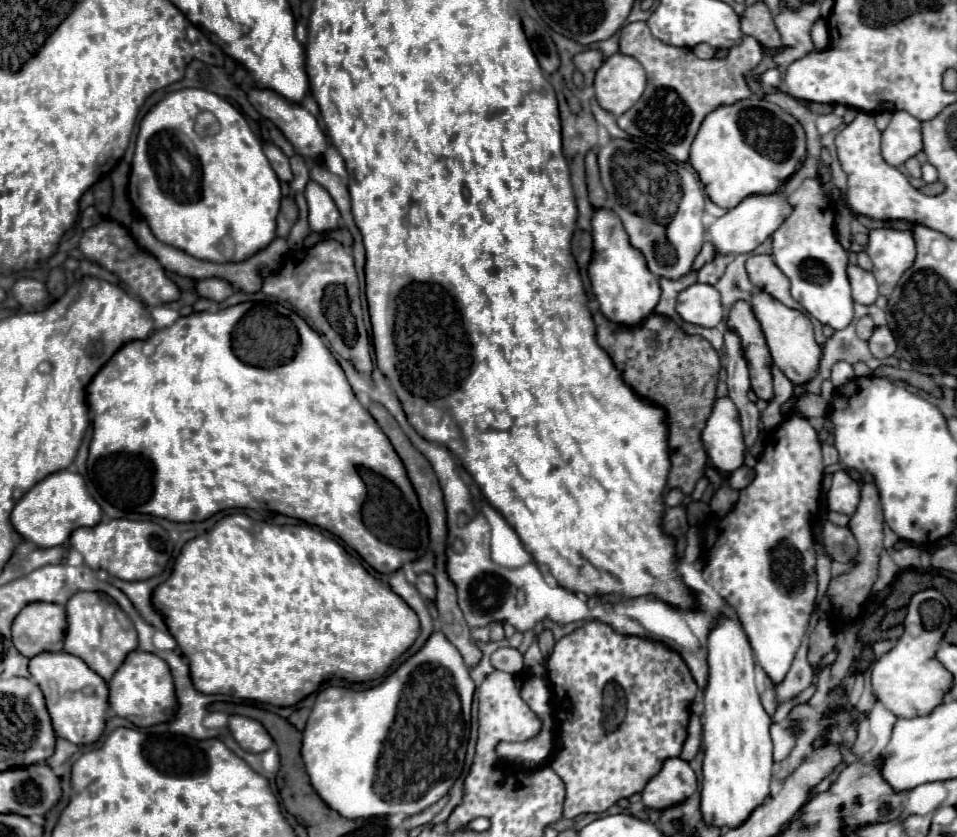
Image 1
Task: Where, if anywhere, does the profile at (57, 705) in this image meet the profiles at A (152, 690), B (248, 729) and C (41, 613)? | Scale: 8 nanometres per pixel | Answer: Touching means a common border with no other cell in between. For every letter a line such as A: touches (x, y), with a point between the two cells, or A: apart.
A: touches (108, 696)
B: apart
C: touches (45, 651)

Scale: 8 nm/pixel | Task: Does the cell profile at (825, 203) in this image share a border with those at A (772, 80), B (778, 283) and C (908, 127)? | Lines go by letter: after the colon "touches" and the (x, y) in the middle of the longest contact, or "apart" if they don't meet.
A: apart
B: touches (789, 282)
C: apart

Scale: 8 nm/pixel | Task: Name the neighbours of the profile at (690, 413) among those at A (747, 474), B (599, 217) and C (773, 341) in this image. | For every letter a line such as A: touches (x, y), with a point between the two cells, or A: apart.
A: apart
B: touches (624, 323)
C: apart

